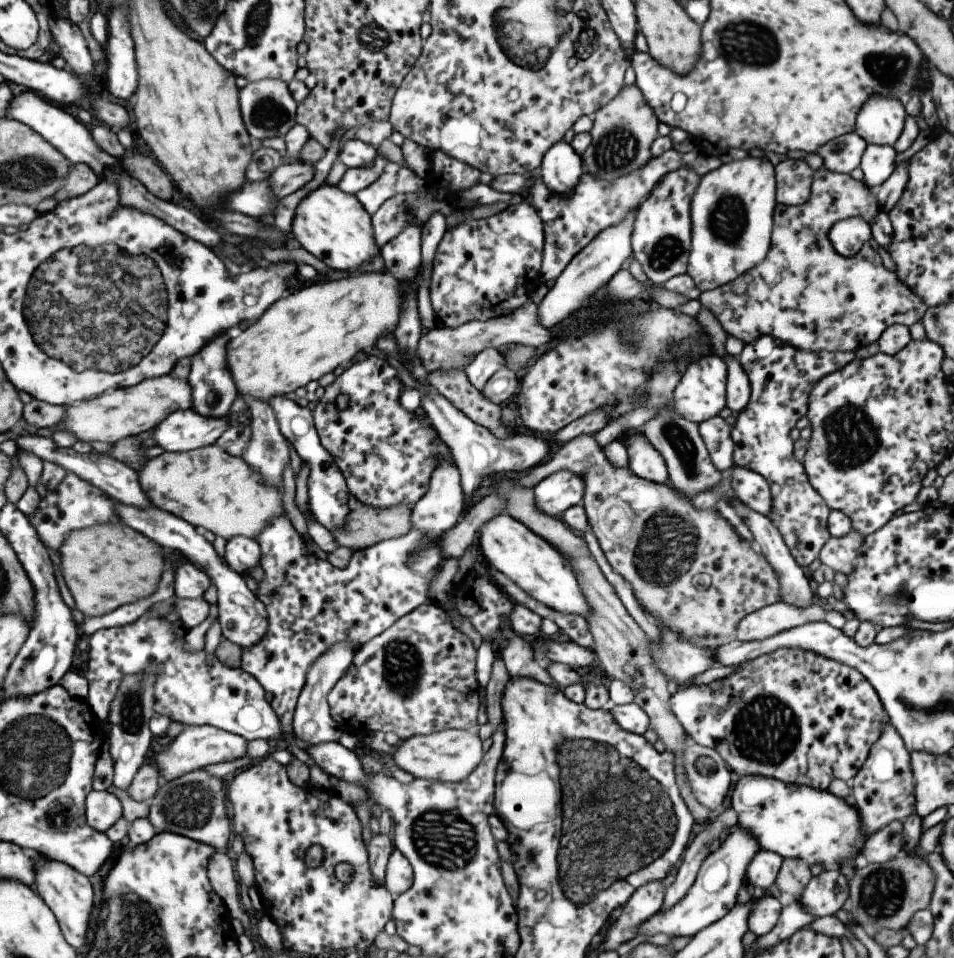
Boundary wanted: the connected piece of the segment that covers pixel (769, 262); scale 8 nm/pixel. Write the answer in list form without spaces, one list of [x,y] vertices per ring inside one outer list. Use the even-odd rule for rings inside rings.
[[[822,167],[813,175],[808,202],[801,206],[776,204],[774,230],[766,260],[733,282],[702,291],[699,302],[718,318],[728,336],[734,336],[744,345],[762,336],[772,336],[784,344],[812,352],[856,351],[864,345],[878,342],[886,328],[894,324],[910,327],[921,322],[927,310],[926,304],[906,284],[902,284],[894,272],[884,266],[880,254],[869,243],[865,243],[856,256],[846,258],[836,252],[828,238],[828,232],[839,221],[858,216],[871,225],[880,212],[882,210],[876,196],[862,181]]]

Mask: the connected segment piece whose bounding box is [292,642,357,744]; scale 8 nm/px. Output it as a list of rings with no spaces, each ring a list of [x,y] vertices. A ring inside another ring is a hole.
[[[338,642],[338,644],[330,646],[306,672],[306,682],[299,695],[292,720],[294,734],[300,740],[304,740],[308,744],[320,744],[320,742],[338,742],[341,738],[342,732],[338,730],[338,724],[334,722],[334,718],[331,718],[327,697],[334,684],[342,678],[342,674],[352,664],[356,652],[356,648],[350,642]]]

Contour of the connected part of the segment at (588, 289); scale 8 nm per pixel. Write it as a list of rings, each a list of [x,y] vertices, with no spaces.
[[[638,208],[628,212],[628,216],[602,230],[594,241],[586,246],[573,260],[570,260],[568,267],[556,279],[556,284],[549,289],[548,294],[538,306],[538,322],[546,329],[558,327],[568,318],[578,312],[582,306],[588,304],[588,300],[594,298],[594,294],[604,284],[607,284],[622,268],[623,262],[633,254],[632,251],[632,230],[634,230],[634,220],[636,220]]]

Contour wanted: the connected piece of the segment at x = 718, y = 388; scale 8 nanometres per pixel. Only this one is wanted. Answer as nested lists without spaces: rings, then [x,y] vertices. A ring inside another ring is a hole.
[[[713,354],[702,356],[702,360],[694,360],[686,368],[684,375],[673,393],[674,412],[686,418],[688,422],[702,424],[726,408],[726,388],[728,384],[728,366],[723,359]]]

